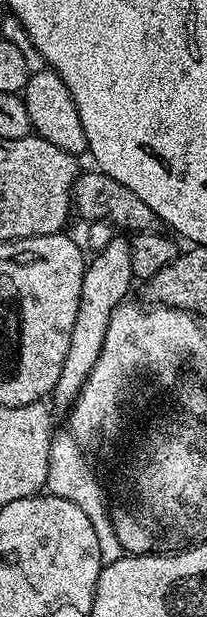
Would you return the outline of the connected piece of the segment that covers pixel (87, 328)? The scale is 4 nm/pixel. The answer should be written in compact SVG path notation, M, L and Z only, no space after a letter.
M116 237L120 238L110 239L101 248L100 254L94 255L93 258L91 255L90 261L84 267L78 316L74 320L74 328L70 332L70 348L66 352L66 360L62 364L62 372L58 372L58 384L54 384L50 395L51 405L56 410L58 408L67 411L82 392L89 372L94 368L94 364L98 364L98 356L102 352L102 344L106 340L106 328L110 328L112 311L129 297L128 289L131 288L132 282L134 283L132 243L127 237Z

